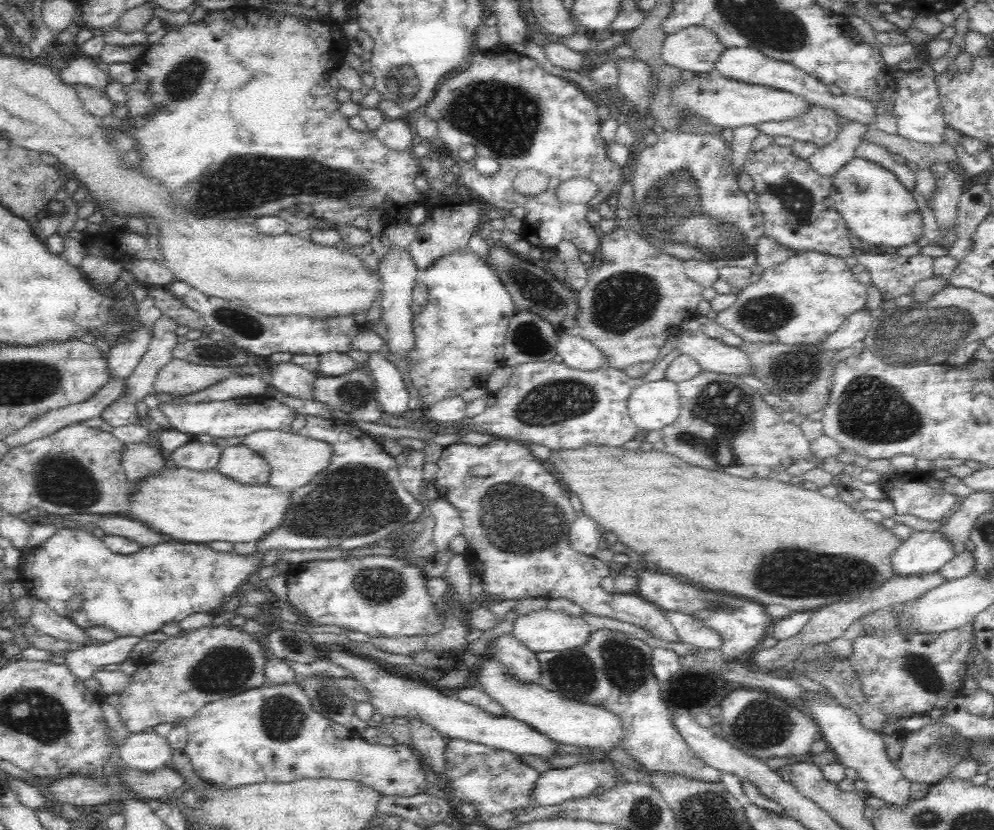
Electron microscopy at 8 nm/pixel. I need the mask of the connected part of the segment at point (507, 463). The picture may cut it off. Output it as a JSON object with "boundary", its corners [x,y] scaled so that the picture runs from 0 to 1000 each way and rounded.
{"boundary":[[[497,530],[495,535],[490,535],[488,537],[480,537],[472,534],[461,533],[458,535],[451,536],[446,540],[444,551],[440,554],[439,565],[440,572],[438,576],[438,586],[443,600],[449,601],[463,620],[463,627],[465,628],[465,640],[470,651],[470,660],[468,661],[468,671],[470,680],[475,680],[477,682],[480,692],[485,694],[487,698],[487,714],[491,719],[491,724],[508,724],[527,722],[531,719],[544,719],[550,722],[553,725],[565,722],[571,722],[577,728],[580,728],[588,739],[597,740],[605,743],[612,743],[618,747],[631,749],[639,753],[640,755],[652,755],[656,758],[658,767],[664,769],[664,771],[669,771],[672,773],[683,773],[681,763],[677,757],[677,753],[672,748],[669,740],[664,736],[656,727],[652,727],[640,716],[623,716],[623,714],[612,714],[605,708],[606,698],[612,694],[612,680],[600,671],[595,671],[582,665],[579,665],[574,660],[574,653],[572,649],[572,636],[578,628],[578,624],[582,620],[577,617],[575,612],[575,605],[573,605],[573,598],[571,593],[567,590],[567,586],[541,557],[537,554],[537,549],[533,547],[534,542],[531,542],[529,537],[521,535],[521,533],[513,533],[513,530]]]}

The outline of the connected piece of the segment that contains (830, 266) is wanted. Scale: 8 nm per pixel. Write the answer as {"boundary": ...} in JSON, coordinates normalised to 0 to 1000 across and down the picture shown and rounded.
{"boundary":[[[799,304],[783,320],[773,320],[761,341],[748,345],[736,369],[724,373],[716,387],[751,412],[817,414],[825,412],[859,376],[871,369],[872,343],[861,337],[846,310],[821,304]]]}

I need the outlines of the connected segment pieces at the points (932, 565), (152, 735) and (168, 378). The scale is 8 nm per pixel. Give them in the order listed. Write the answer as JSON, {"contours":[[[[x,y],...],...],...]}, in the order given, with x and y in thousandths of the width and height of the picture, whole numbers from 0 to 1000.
{"contours":[[[[921,640],[898,670],[898,686],[906,694],[942,690],[962,669],[960,657],[946,640]]],[[[155,881],[130,883],[120,899],[120,911],[129,927],[159,928],[171,918],[171,895]]],[[[178,431],[171,433],[165,439],[155,458],[154,473],[171,475],[172,477],[189,477],[199,475],[214,465],[219,458],[225,458],[229,453],[237,451],[233,441],[201,441]]]]}

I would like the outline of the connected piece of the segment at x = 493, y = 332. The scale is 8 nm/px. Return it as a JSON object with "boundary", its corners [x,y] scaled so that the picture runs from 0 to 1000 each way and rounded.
{"boundary":[[[472,301],[458,302],[441,311],[425,327],[433,352],[427,373],[415,383],[415,399],[419,406],[416,422],[411,431],[411,453],[414,463],[427,481],[427,492],[449,480],[464,477],[475,465],[488,465],[491,453],[508,440],[507,407],[519,367],[503,335],[487,311]]]}

